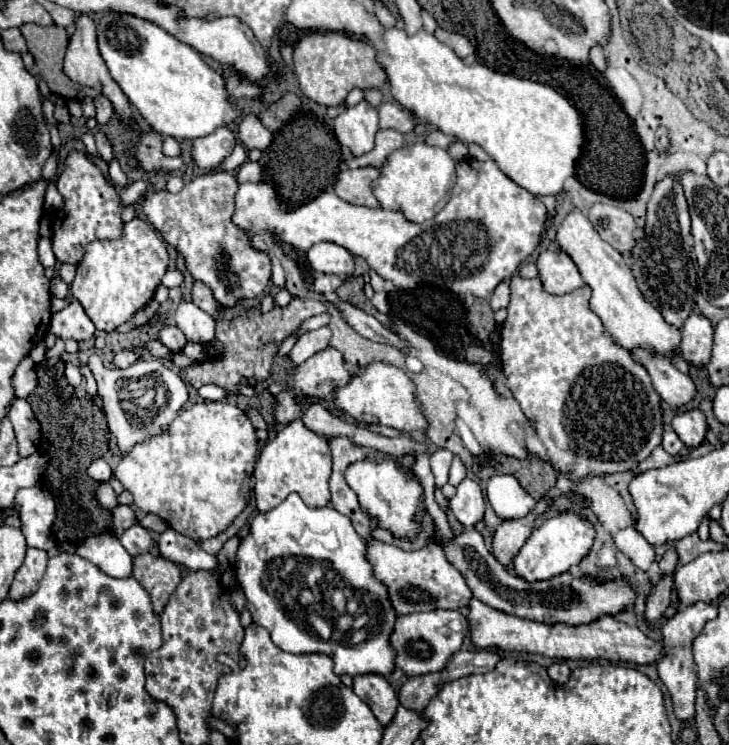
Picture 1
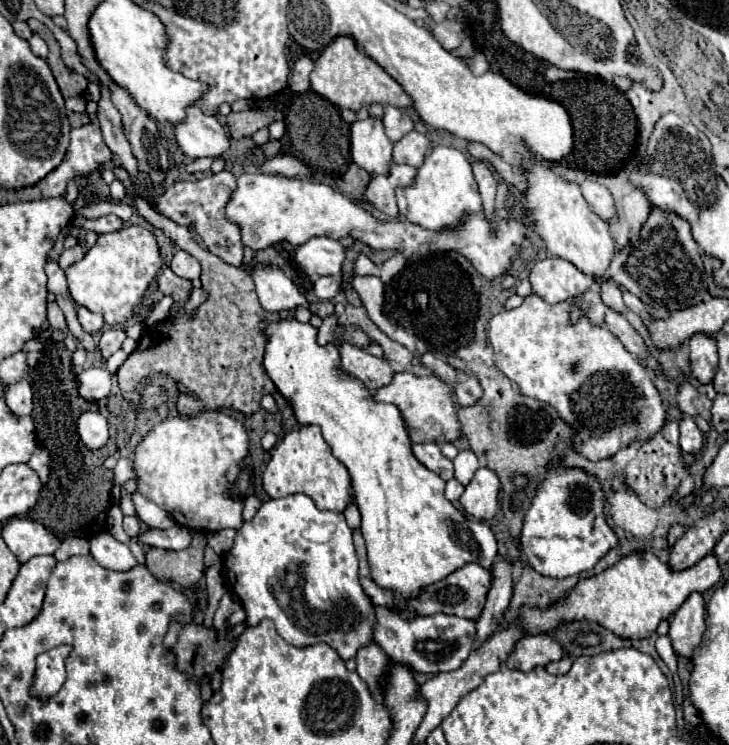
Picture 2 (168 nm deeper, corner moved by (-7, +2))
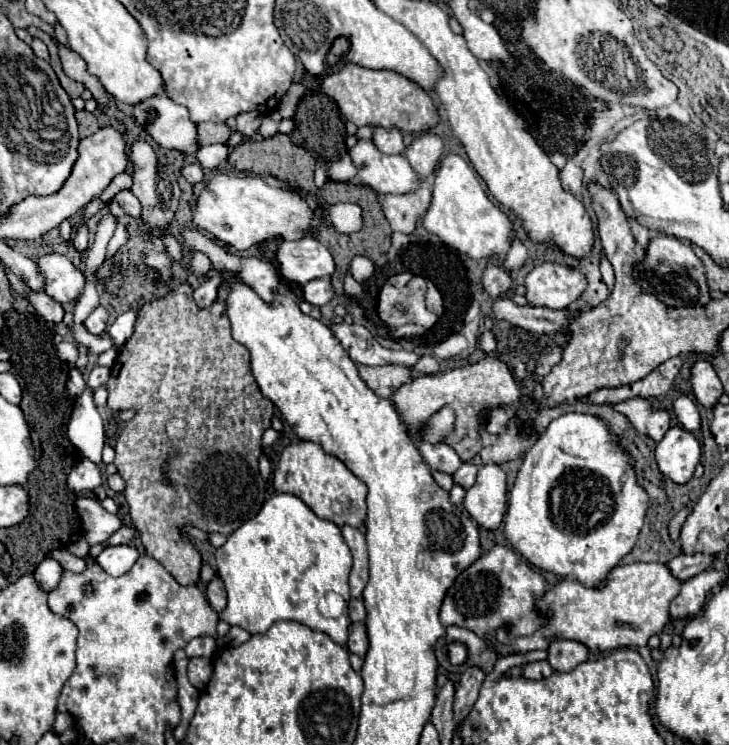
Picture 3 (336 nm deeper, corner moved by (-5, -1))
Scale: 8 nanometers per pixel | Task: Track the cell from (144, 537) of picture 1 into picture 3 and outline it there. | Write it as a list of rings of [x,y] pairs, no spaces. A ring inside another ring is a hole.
[[[78,496],[76,502],[76,512],[82,520],[82,528],[84,528],[84,538],[90,546],[102,544],[110,534],[114,534],[114,530],[118,530],[122,526],[120,518],[116,514],[106,512],[98,500],[88,498],[88,496]]]

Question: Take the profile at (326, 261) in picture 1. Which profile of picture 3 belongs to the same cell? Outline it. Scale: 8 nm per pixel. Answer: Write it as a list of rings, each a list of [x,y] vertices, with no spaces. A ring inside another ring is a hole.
[[[312,236],[300,240],[282,240],[276,252],[278,274],[284,282],[306,284],[314,278],[324,278],[334,272],[334,260],[328,248]]]

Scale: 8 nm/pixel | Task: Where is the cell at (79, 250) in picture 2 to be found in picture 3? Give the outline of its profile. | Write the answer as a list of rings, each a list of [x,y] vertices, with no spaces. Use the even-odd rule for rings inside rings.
[[[86,220],[80,224],[80,228],[78,228],[76,238],[74,238],[72,244],[74,244],[74,248],[78,252],[86,252],[86,248],[88,248],[88,226],[86,226]]]

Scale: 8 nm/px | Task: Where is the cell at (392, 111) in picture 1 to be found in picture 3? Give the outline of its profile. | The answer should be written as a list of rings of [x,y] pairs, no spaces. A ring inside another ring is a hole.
[[[374,128],[374,146],[382,154],[402,154],[404,152],[404,142],[402,142],[402,132],[398,128]]]

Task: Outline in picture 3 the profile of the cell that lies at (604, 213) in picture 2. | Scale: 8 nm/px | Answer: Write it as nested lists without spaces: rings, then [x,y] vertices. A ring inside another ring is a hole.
[[[572,158],[566,160],[566,166],[560,170],[560,182],[562,182],[562,188],[572,192],[574,196],[578,196],[580,188],[584,186],[584,176],[582,176],[582,170],[574,164]]]

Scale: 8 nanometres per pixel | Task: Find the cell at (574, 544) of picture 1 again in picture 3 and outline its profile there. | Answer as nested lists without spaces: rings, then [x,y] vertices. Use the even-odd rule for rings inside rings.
[[[568,412],[552,420],[536,444],[524,454],[510,492],[504,534],[512,548],[536,568],[574,578],[588,588],[604,588],[610,570],[634,548],[646,518],[648,494],[640,486],[632,456],[620,446],[608,424],[592,414]]]

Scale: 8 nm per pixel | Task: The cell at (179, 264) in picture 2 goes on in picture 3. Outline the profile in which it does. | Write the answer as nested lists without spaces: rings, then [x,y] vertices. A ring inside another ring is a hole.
[[[196,252],[190,266],[192,266],[190,270],[192,270],[194,274],[206,274],[206,272],[210,270],[210,258],[208,258],[204,252]]]

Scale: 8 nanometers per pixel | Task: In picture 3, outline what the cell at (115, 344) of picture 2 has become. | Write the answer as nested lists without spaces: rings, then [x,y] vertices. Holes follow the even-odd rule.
[[[96,366],[96,368],[90,372],[90,378],[88,378],[90,390],[94,392],[94,390],[98,390],[100,386],[104,386],[108,376],[110,376],[110,368],[100,368],[100,366]]]

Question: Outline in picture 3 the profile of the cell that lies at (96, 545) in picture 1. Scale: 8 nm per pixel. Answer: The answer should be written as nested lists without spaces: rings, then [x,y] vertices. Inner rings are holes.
[[[124,544],[124,546],[110,546],[104,548],[96,562],[110,574],[110,576],[122,576],[126,574],[138,560],[138,550],[134,544]]]

